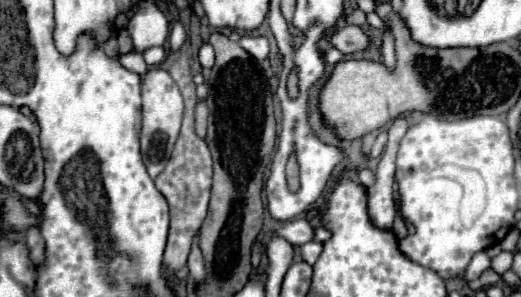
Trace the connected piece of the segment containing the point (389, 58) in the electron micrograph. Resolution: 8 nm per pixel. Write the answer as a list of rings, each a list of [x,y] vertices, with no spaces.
[[[384,30],[382,34],[382,56],[384,56],[386,66],[392,70],[394,68],[394,38],[390,30]]]

